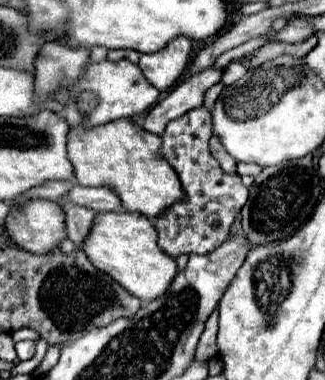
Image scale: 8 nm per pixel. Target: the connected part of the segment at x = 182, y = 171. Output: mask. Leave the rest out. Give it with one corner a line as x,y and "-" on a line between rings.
205,107
191,109
179,119
173,119
163,133
163,145
159,155
167,159
169,165
175,169
181,181
181,189
185,193
181,201
177,201
153,219
159,235
157,245
171,257
183,253
209,253
217,245
221,245
227,239
233,221
239,217
239,211
249,197
249,189
241,183
241,177
223,173
219,161
211,155
211,133
211,113

